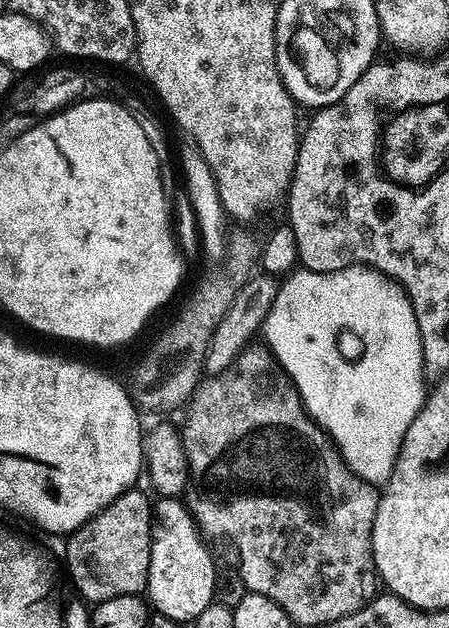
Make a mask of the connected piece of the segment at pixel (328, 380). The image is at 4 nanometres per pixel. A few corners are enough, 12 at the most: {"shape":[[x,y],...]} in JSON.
{"shape":[[358,265],[284,276],[263,334],[361,479],[427,394],[413,306]]}

